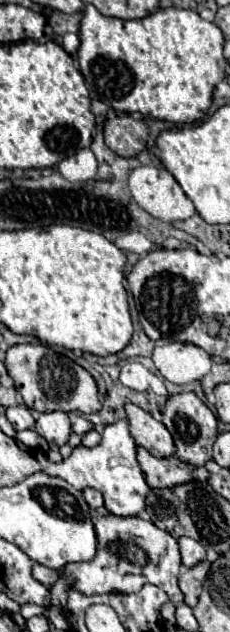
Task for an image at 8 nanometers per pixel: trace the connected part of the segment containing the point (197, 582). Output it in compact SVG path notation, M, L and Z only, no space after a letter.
M201 561L201 563L197 563L195 567L185 569L185 571L181 573L181 577L179 577L179 587L181 587L181 591L183 591L183 595L185 595L185 603L187 603L189 607L195 607L195 605L197 605L197 599L199 599L199 593L201 593L201 589L203 589L203 581L205 581L205 577L207 577L209 567L211 567L209 561Z

